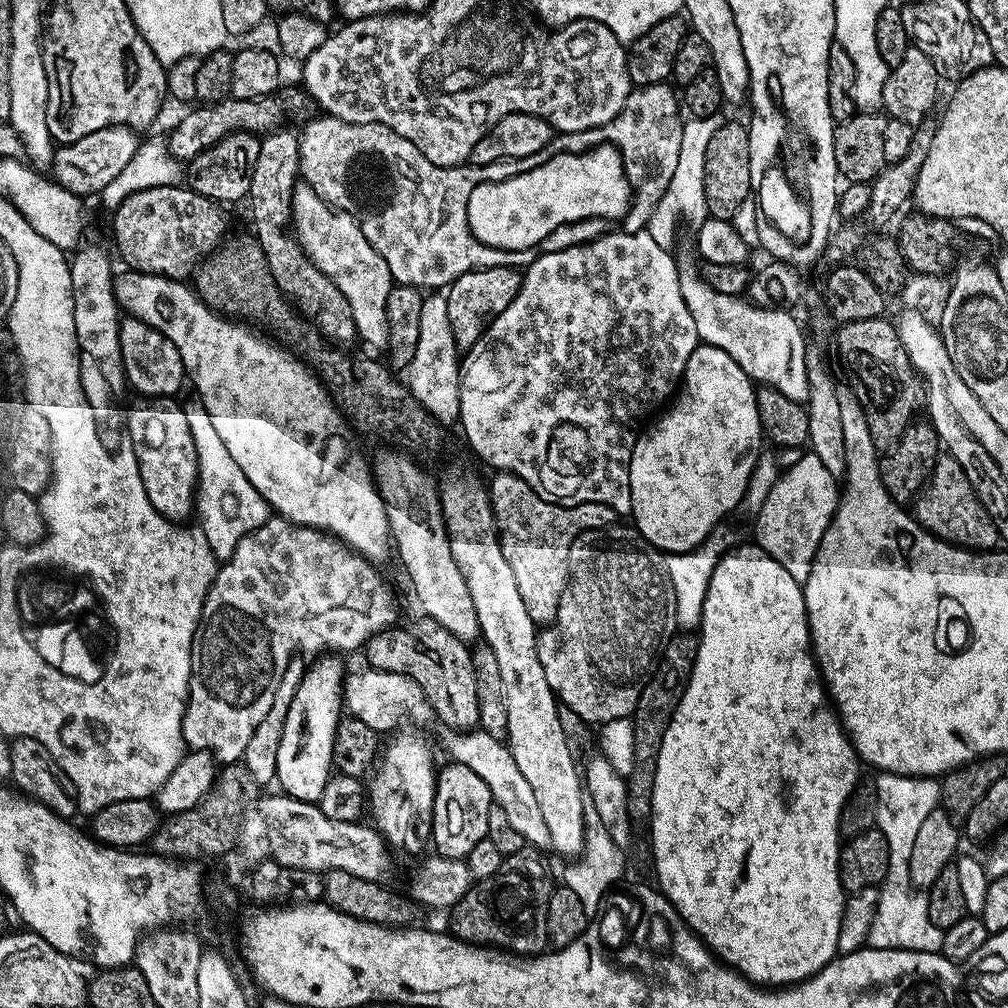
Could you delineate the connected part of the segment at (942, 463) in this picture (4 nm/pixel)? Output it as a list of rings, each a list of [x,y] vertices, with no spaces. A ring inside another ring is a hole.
[[[941,455],[932,467],[927,484],[915,497],[914,515],[916,521],[933,532],[940,540],[956,545],[957,548],[971,548],[973,552],[991,552],[1001,543],[1000,531],[986,510],[984,503],[970,482],[966,470],[953,456]]]

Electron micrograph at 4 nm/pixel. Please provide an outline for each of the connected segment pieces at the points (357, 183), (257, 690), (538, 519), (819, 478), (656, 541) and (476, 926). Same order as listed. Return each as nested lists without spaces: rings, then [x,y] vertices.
[[[320,114],[305,126],[300,137],[300,176],[303,183],[316,191],[332,209],[348,213],[359,224],[362,234],[382,254],[397,285],[413,284],[424,290],[444,290],[463,272],[474,268],[507,268],[509,266],[527,266],[542,254],[557,252],[575,244],[588,241],[588,226],[560,228],[558,234],[550,236],[546,242],[540,242],[538,248],[524,254],[502,254],[486,250],[476,238],[476,226],[470,222],[470,200],[478,184],[494,178],[496,186],[505,184],[506,168],[503,163],[487,165],[486,171],[480,166],[457,166],[439,168],[430,162],[402,134],[390,130],[384,124],[351,124],[327,114]]]
[[[275,514],[269,515],[267,522],[265,522],[261,528],[254,530],[250,535],[243,536],[238,542],[238,546],[234,550],[234,554],[227,557],[219,565],[218,571],[215,578],[212,580],[212,585],[208,587],[208,597],[204,600],[204,605],[202,606],[202,614],[200,615],[200,624],[196,627],[196,637],[192,643],[192,677],[190,678],[190,686],[188,687],[188,703],[184,706],[184,721],[182,722],[182,730],[184,731],[184,743],[189,749],[199,750],[202,752],[210,752],[216,757],[217,761],[221,765],[234,764],[237,763],[243,757],[244,751],[246,750],[246,742],[250,742],[250,734],[254,734],[254,729],[258,727],[258,722],[262,722],[262,718],[266,718],[266,714],[270,710],[270,706],[274,702],[274,690],[278,690],[278,682],[282,678],[282,674],[286,674],[286,666],[288,661],[293,659],[297,654],[304,654],[300,652],[316,652],[312,654],[345,654],[344,652],[352,652],[355,650],[363,649],[364,645],[367,644],[368,640],[376,635],[377,632],[381,631],[389,623],[387,612],[388,607],[392,604],[392,596],[388,593],[388,588],[386,585],[380,581],[380,576],[375,572],[373,565],[369,561],[365,560],[359,552],[352,551],[347,544],[342,540],[337,540],[336,537],[328,535],[326,532],[320,532],[316,528],[304,528],[301,524],[291,524],[289,520],[284,519],[282,516]]]
[[[497,471],[495,475],[496,477],[490,480],[490,495],[492,498],[492,511],[495,512],[498,521],[502,554],[506,554],[506,562],[510,562],[510,570],[514,570],[514,582],[518,582],[518,594],[522,594],[522,602],[526,602],[526,610],[530,614],[530,618],[538,626],[547,626],[556,619],[556,611],[560,605],[560,596],[564,593],[564,588],[568,584],[568,555],[570,554],[570,546],[582,532],[588,532],[591,528],[607,528],[617,523],[618,513],[612,509],[611,504],[574,504],[571,506],[551,504],[549,500],[541,496],[540,493],[527,484],[525,480],[518,479],[513,472]]]
[[[805,454],[789,472],[787,469],[781,475],[774,490],[770,490],[770,498],[766,498],[759,516],[754,520],[754,524],[756,524],[755,543],[759,544],[762,550],[766,550],[766,554],[770,554],[770,558],[779,562],[790,573],[790,578],[794,578],[794,582],[798,582],[801,586],[808,580],[816,551],[820,548],[832,516],[836,513],[838,503],[838,480],[837,484],[836,480],[837,477],[833,472],[826,470],[826,466],[822,466],[822,458]]]
[[[703,342],[697,344],[694,354],[690,354],[686,362],[678,395],[671,404],[672,409],[657,424],[650,425],[645,432],[637,435],[628,471],[632,498],[630,516],[636,519],[634,527],[652,543],[653,549],[664,554],[697,548],[712,533],[712,529],[727,517],[724,516],[727,512],[735,513],[739,509],[740,499],[762,451],[756,388],[742,366],[738,366],[726,350],[718,350]]]
[[[532,850],[510,853],[501,859],[498,870],[490,874],[490,878],[475,881],[468,893],[456,903],[455,908],[451,909],[451,935],[466,941],[467,944],[487,946],[518,956],[535,956],[545,951],[549,947],[546,934],[546,906],[553,885],[548,884],[548,872],[544,869],[543,862],[535,855],[537,853]]]

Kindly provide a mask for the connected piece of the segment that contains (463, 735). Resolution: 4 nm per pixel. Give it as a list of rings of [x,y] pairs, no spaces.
[[[479,728],[468,731],[443,729],[441,733],[440,742],[451,755],[449,757],[455,763],[469,767],[478,778],[486,782],[487,788],[491,790],[493,803],[505,811],[509,823],[524,837],[527,845],[538,850],[547,849],[550,846],[550,830],[543,820],[542,810],[539,809],[530,782],[523,777],[522,770],[518,769],[518,764],[507,745]]]

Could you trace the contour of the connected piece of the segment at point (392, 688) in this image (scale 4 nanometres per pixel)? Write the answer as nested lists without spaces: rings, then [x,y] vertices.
[[[363,663],[360,664],[349,665],[342,689],[345,709],[353,719],[365,722],[366,726],[370,726],[377,734],[395,731],[400,726],[400,718],[412,721],[416,726],[424,726],[420,724],[435,719],[435,712],[425,692],[408,675],[369,669],[365,668]]]

